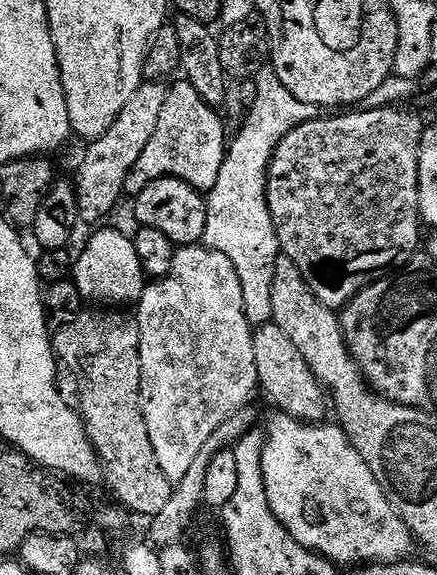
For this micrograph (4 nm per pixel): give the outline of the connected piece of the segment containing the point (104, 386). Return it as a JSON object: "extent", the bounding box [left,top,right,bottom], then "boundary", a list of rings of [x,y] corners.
{"extent":[53,308,173,516],"boundary":[[[91,308],[80,314],[77,320],[73,320],[73,324],[69,324],[65,328],[55,330],[53,334],[53,345],[55,348],[55,357],[64,367],[75,373],[75,378],[79,381],[79,402],[77,401],[77,409],[83,415],[83,427],[87,429],[87,438],[91,442],[91,446],[95,450],[95,455],[99,457],[99,465],[103,467],[106,485],[111,485],[111,490],[128,506],[126,509],[132,515],[146,514],[146,516],[155,515],[161,512],[161,508],[165,508],[165,504],[169,504],[169,496],[173,489],[173,484],[165,476],[165,472],[161,472],[161,464],[157,464],[157,456],[153,452],[153,444],[149,440],[149,428],[145,428],[145,416],[143,415],[143,397],[141,396],[141,356],[139,349],[141,348],[141,336],[139,335],[139,323],[134,317],[131,318],[119,308]]]}

